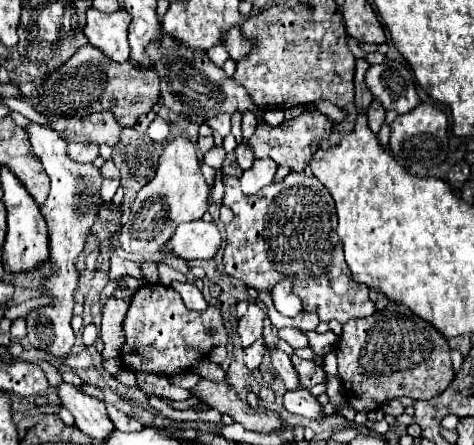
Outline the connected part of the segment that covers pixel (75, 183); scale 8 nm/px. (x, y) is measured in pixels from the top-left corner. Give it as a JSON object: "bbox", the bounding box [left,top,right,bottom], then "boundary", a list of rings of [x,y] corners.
{"bbox":[25,122,103,356],"boundary":[[[29,122],[25,126],[25,132],[29,136],[29,144],[35,156],[41,160],[47,176],[51,178],[49,198],[45,206],[41,206],[41,214],[47,220],[47,228],[49,228],[49,262],[47,262],[49,274],[41,278],[43,282],[41,292],[53,298],[49,306],[41,306],[27,314],[27,338],[35,348],[47,350],[55,356],[65,356],[75,342],[71,318],[73,318],[75,292],[79,284],[77,258],[81,256],[87,244],[87,238],[91,236],[91,228],[99,214],[99,202],[103,206],[103,200],[99,196],[103,176],[101,176],[101,170],[95,168],[93,164],[73,162],[67,156],[69,144],[51,126]]]}

